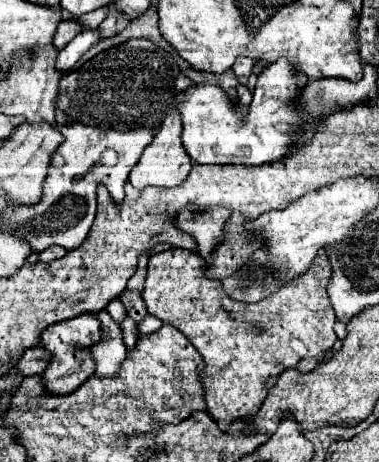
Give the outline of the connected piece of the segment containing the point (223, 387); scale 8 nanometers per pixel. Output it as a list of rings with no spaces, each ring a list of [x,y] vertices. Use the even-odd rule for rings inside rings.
[[[169,248],[165,252],[153,254],[147,264],[143,300],[147,304],[149,314],[181,330],[201,354],[205,370],[201,370],[199,376],[205,388],[207,414],[211,414],[217,426],[225,430],[233,420],[259,412],[263,400],[267,398],[267,390],[275,386],[275,378],[279,378],[285,368],[313,370],[319,364],[319,358],[327,354],[337,342],[337,334],[333,330],[337,318],[327,294],[327,282],[331,280],[331,264],[313,264],[307,272],[299,274],[299,278],[293,278],[291,282],[283,284],[275,294],[255,304],[245,304],[229,298],[221,282],[207,278],[203,274],[203,268],[203,258],[181,248]]]

